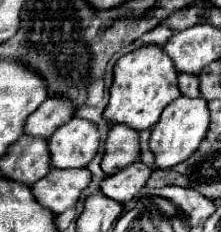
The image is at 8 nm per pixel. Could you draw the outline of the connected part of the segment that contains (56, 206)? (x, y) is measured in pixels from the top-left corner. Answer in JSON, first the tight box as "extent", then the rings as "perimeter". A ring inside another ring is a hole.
{"extent":[32,169,92,215],"perimeter":[[[50,169],[46,177],[32,185],[32,195],[42,207],[50,209],[54,215],[60,215],[76,205],[80,193],[88,187],[90,179],[92,175],[88,169],[76,171]]]}

